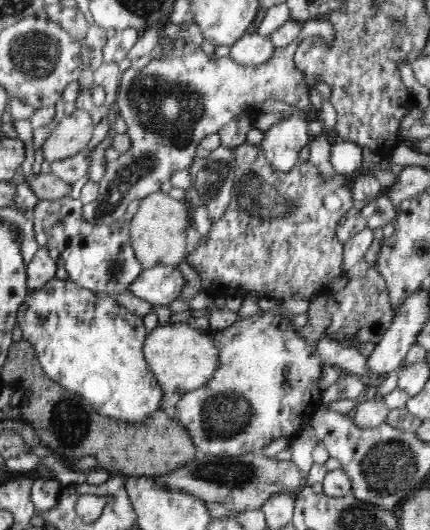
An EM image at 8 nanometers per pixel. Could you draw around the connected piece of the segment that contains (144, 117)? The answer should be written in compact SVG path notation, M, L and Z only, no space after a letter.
M327 18L304 21L298 36L289 40L283 48L275 47L271 60L259 66L237 64L229 55L211 61L200 46L195 48L191 43L165 51L163 56L154 58L141 70L136 71L135 68L129 67L122 74L115 104L119 109L119 115L127 123L127 134L132 141L132 146L128 152L121 153L115 162L106 163L105 176L98 184L98 196L82 208L83 219L93 225L106 226L124 219L127 206L132 200L141 201L147 197L147 194L159 192L161 184L171 179L173 172L190 168L195 162L195 150L207 134L218 134L227 123L242 115L249 119L253 118L255 123L257 116L261 115L256 110L258 104L277 100L304 111L311 110L313 94L309 94L309 91L312 81L307 80L294 64L294 54L297 54L297 47L301 46L301 42L312 36L321 37L327 45L334 39L334 28Z

